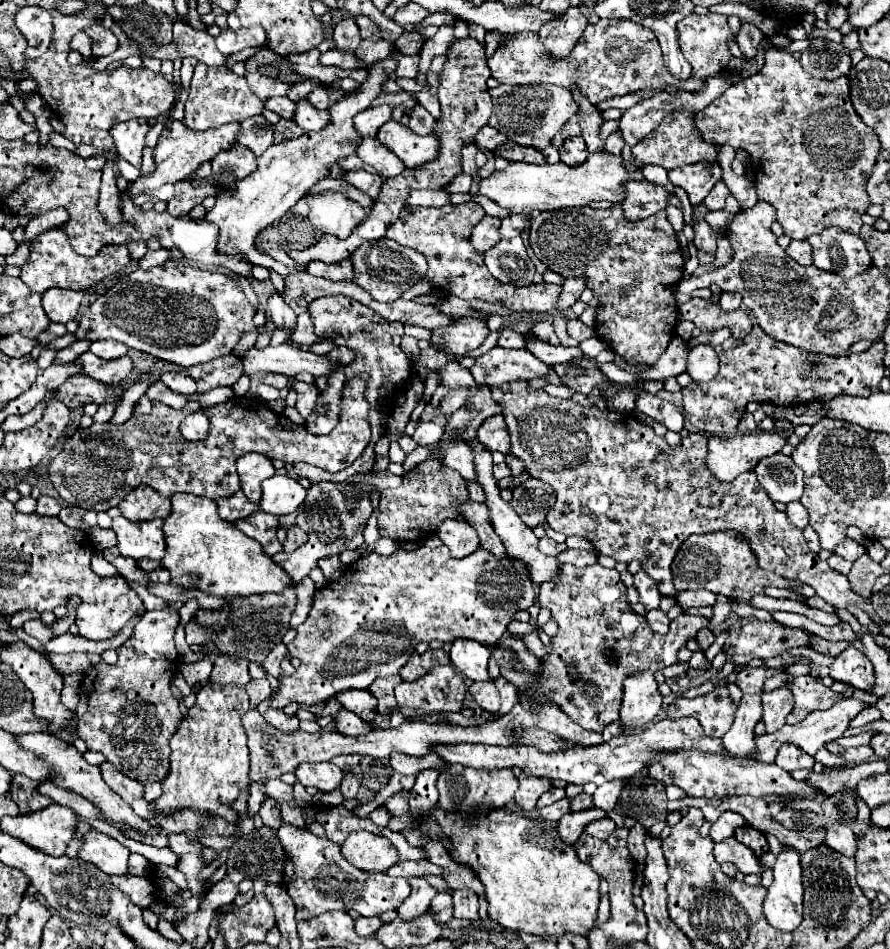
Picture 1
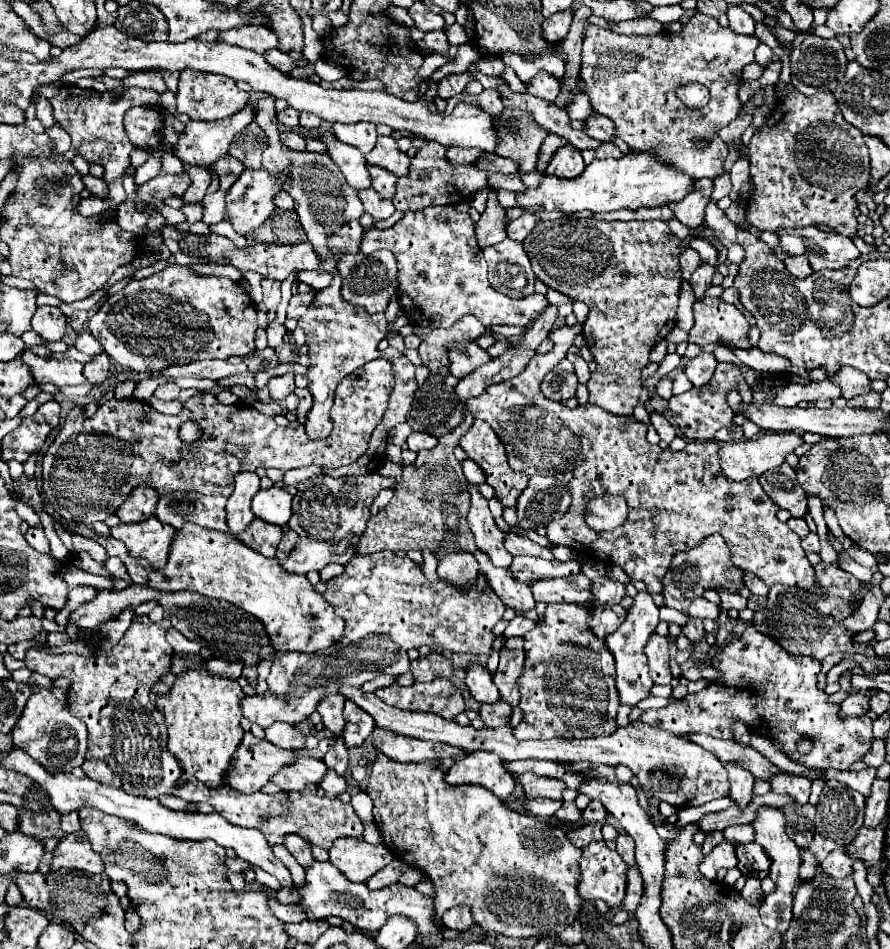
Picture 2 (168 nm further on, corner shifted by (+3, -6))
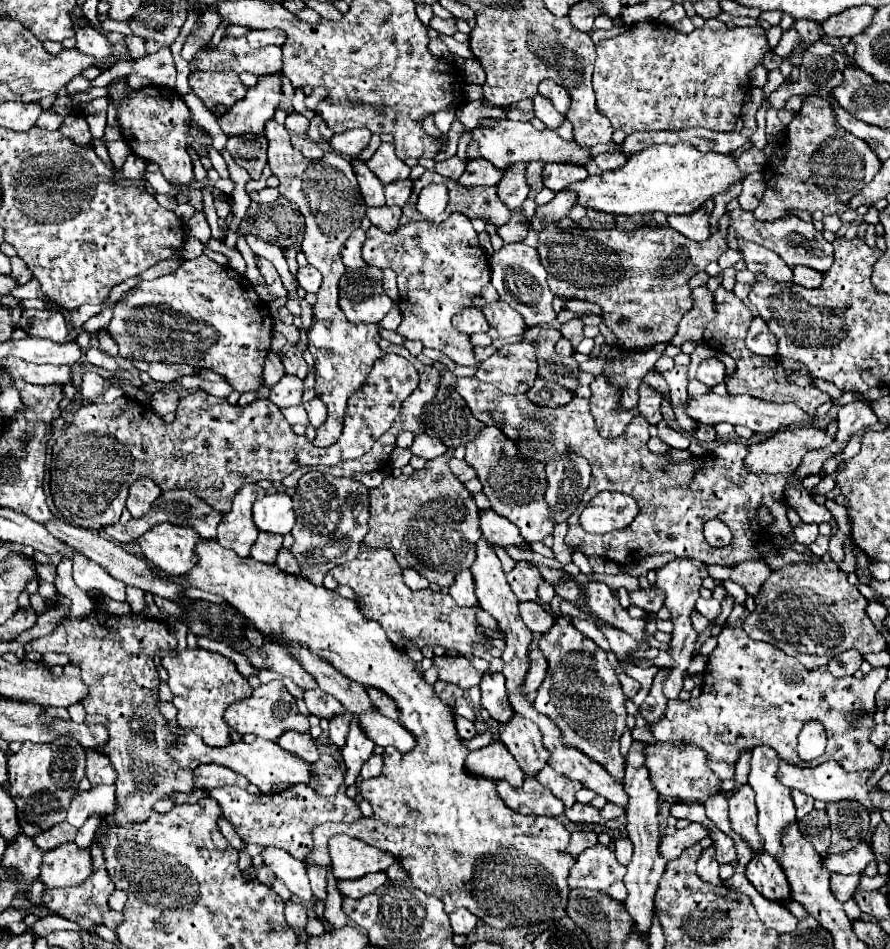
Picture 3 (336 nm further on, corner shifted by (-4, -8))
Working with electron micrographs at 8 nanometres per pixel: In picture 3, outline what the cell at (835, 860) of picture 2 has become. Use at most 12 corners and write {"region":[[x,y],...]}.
{"region":[[831,876],[831,892],[847,902],[855,892],[859,876]]}

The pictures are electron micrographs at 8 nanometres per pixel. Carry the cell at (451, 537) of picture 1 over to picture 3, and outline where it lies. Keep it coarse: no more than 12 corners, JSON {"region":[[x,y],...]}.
{"region":[[471,570],[459,572],[449,596],[459,606],[475,606]]}

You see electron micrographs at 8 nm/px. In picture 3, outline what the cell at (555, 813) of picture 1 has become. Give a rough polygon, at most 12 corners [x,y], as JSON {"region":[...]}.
{"region":[[575,804],[565,810],[571,822],[605,824],[591,804]]}

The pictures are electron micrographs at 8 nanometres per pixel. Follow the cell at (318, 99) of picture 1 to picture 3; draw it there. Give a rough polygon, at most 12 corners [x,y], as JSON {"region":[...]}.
{"region":[[311,120],[307,138],[327,148],[327,140],[333,132],[319,120]]}

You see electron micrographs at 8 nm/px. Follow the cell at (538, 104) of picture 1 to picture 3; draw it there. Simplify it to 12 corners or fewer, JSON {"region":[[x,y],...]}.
{"region":[[523,168],[507,172],[497,184],[499,198],[519,208],[527,194]]}

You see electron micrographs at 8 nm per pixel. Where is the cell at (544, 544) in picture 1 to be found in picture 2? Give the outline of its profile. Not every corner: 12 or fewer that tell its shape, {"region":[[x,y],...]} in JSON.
{"region":[[508,534],[506,550],[514,556],[540,556],[552,560],[552,552],[526,536]]}

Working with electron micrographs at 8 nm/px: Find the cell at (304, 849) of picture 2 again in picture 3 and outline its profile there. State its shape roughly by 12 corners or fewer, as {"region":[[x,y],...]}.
{"region":[[309,866],[313,896],[325,904],[327,900],[327,870]]}

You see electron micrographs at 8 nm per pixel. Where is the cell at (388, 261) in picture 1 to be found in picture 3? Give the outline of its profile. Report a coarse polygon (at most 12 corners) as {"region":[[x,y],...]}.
{"region":[[347,268],[339,306],[349,322],[379,324],[393,302],[381,268]]}

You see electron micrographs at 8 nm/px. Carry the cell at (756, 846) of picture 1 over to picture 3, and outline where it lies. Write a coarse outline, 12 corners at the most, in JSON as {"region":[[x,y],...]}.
{"region":[[767,852],[747,866],[747,880],[767,900],[789,902],[791,888]]}

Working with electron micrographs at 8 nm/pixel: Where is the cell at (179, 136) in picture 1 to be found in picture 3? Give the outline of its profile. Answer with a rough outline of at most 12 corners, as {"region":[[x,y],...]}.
{"region":[[281,74],[259,76],[217,122],[227,136],[263,132],[281,104]]}

